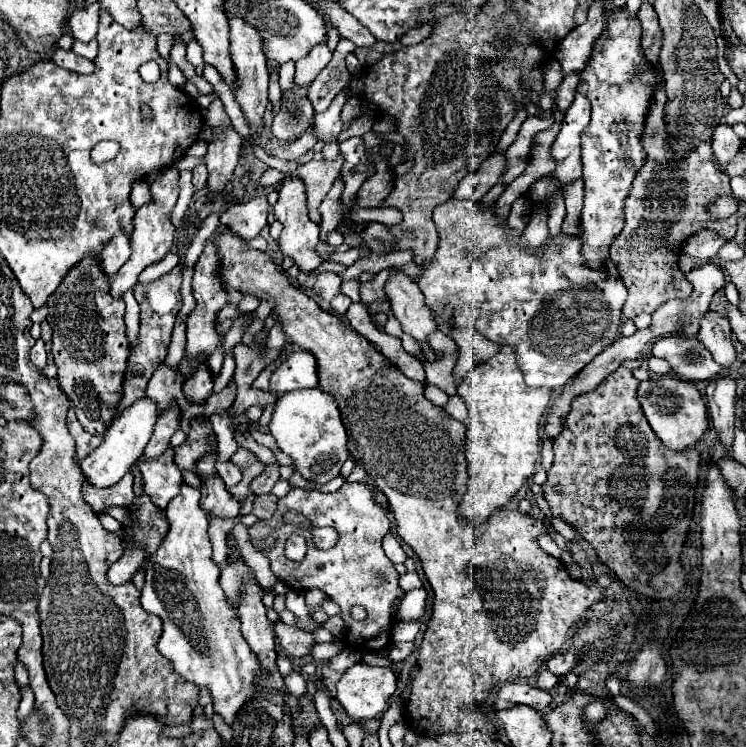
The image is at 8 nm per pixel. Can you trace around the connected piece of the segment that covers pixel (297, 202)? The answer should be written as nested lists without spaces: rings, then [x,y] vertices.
[[[288,176],[282,180],[280,192],[278,192],[278,202],[274,204],[274,216],[276,220],[282,224],[282,234],[280,234],[280,252],[284,256],[290,256],[294,260],[294,264],[302,270],[314,270],[318,268],[324,260],[314,252],[314,246],[320,242],[318,234],[320,234],[320,226],[314,224],[308,218],[308,194],[306,194],[306,184],[302,182],[302,178],[298,176]]]

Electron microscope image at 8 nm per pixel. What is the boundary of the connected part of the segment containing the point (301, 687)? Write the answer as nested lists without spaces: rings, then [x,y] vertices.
[[[292,672],[292,674],[284,676],[284,682],[286,682],[288,692],[294,694],[296,698],[302,698],[302,694],[306,694],[306,682],[298,672]]]

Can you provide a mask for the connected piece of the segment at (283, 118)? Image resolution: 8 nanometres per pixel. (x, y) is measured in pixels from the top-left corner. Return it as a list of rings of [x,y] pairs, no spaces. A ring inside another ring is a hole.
[[[294,86],[282,92],[280,108],[272,118],[272,134],[282,142],[300,138],[314,120],[314,106],[308,98],[308,86]]]

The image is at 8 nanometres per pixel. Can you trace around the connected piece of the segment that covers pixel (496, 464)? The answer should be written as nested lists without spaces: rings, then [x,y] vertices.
[[[500,346],[500,352],[478,364],[457,386],[468,408],[468,490],[460,514],[476,524],[488,520],[490,512],[508,504],[520,486],[536,472],[540,456],[540,420],[550,402],[550,390],[528,388],[518,370],[514,350]]]

